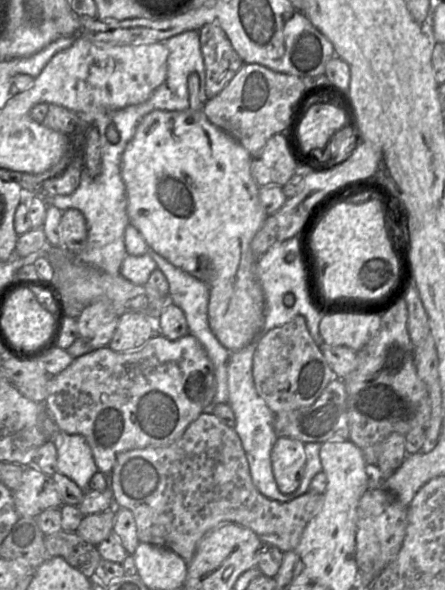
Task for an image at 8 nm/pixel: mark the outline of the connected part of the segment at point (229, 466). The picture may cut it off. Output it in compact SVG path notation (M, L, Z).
M204 412L169 446L133 449L118 454L111 476L114 507L132 512L139 542L169 549L186 562L191 561L206 533L226 523L251 529L262 543L274 545L283 553L291 551L298 545L308 522L321 509L324 499L323 494L310 491L287 502L262 495L252 482L247 458L234 428L226 426L215 415Z

